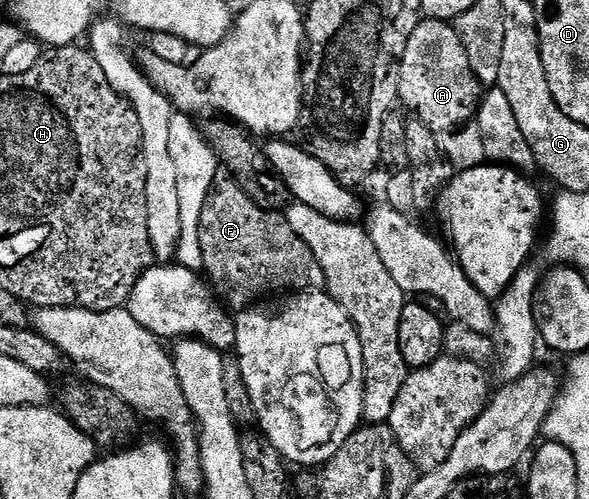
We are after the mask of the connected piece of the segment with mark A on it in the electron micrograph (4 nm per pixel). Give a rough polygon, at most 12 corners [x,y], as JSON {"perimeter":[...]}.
{"perimeter":[[421,19],[402,104],[432,132],[473,119],[482,85],[447,20]]}

